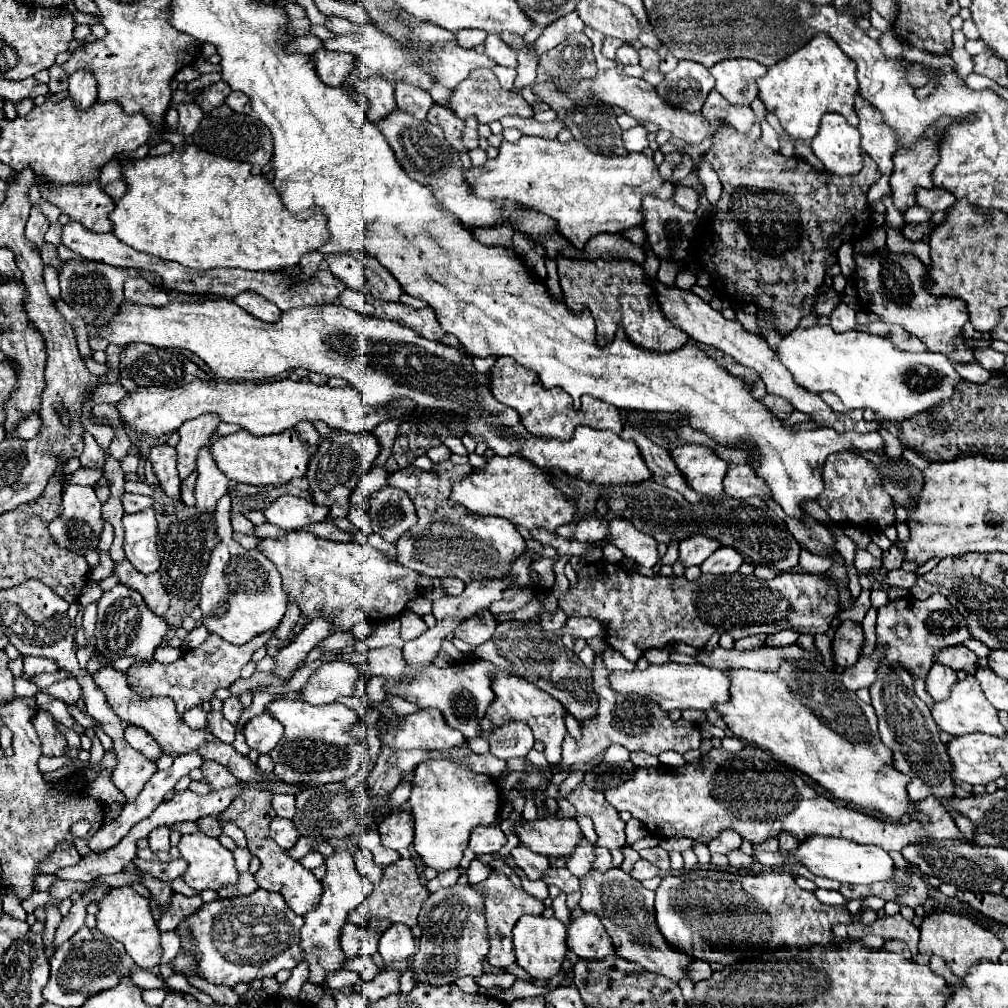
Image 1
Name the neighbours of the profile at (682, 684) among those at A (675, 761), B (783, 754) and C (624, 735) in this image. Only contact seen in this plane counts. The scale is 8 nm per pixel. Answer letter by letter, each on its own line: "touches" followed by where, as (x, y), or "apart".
A: apart
B: touches (728, 691)
C: touches (635, 694)

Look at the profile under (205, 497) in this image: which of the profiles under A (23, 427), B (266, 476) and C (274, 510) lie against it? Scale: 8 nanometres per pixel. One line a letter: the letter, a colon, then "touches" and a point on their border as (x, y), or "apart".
A: apart
B: touches (217, 466)
C: apart

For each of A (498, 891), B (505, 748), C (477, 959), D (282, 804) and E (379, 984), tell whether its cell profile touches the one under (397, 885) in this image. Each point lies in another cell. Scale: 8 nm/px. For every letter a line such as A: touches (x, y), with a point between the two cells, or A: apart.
A: apart
B: apart
C: touches (420, 907)
D: apart
E: apart

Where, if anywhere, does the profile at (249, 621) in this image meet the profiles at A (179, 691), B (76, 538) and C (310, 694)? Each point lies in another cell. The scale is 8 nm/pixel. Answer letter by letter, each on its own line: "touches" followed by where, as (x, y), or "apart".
A: touches (242, 644)
B: apart
C: apart

